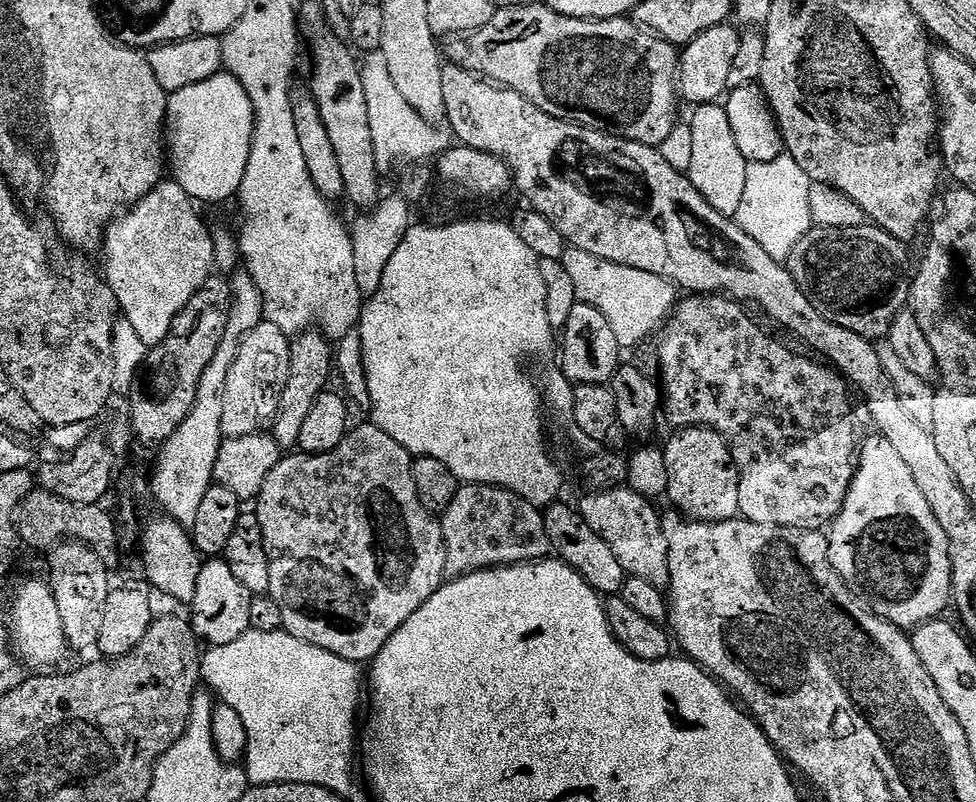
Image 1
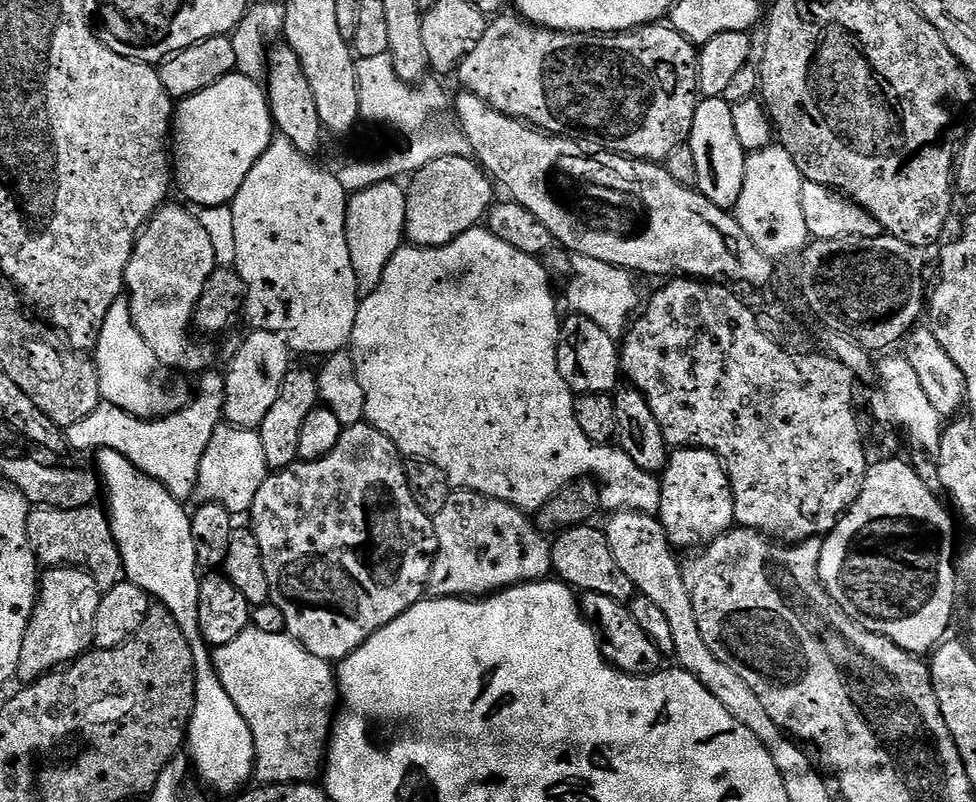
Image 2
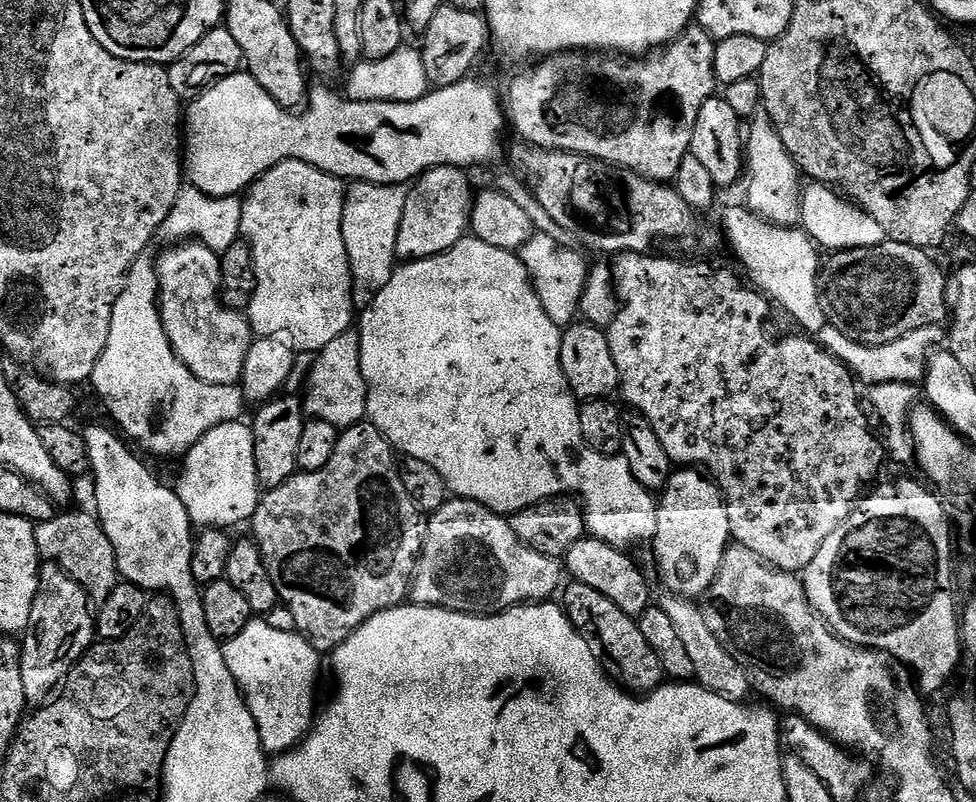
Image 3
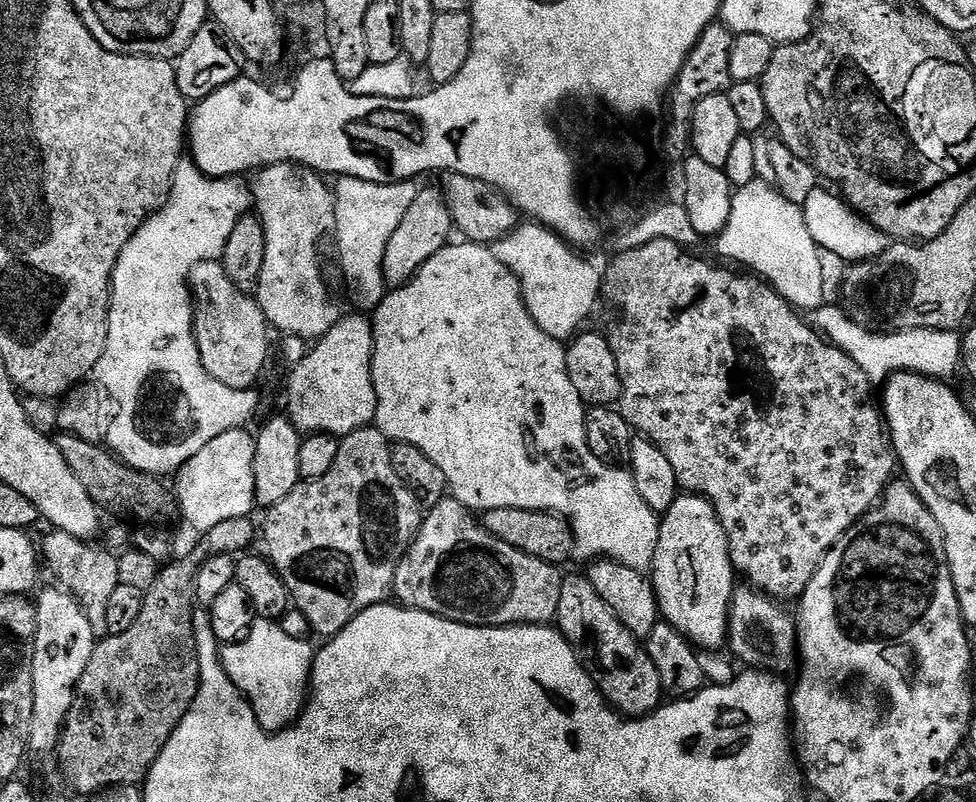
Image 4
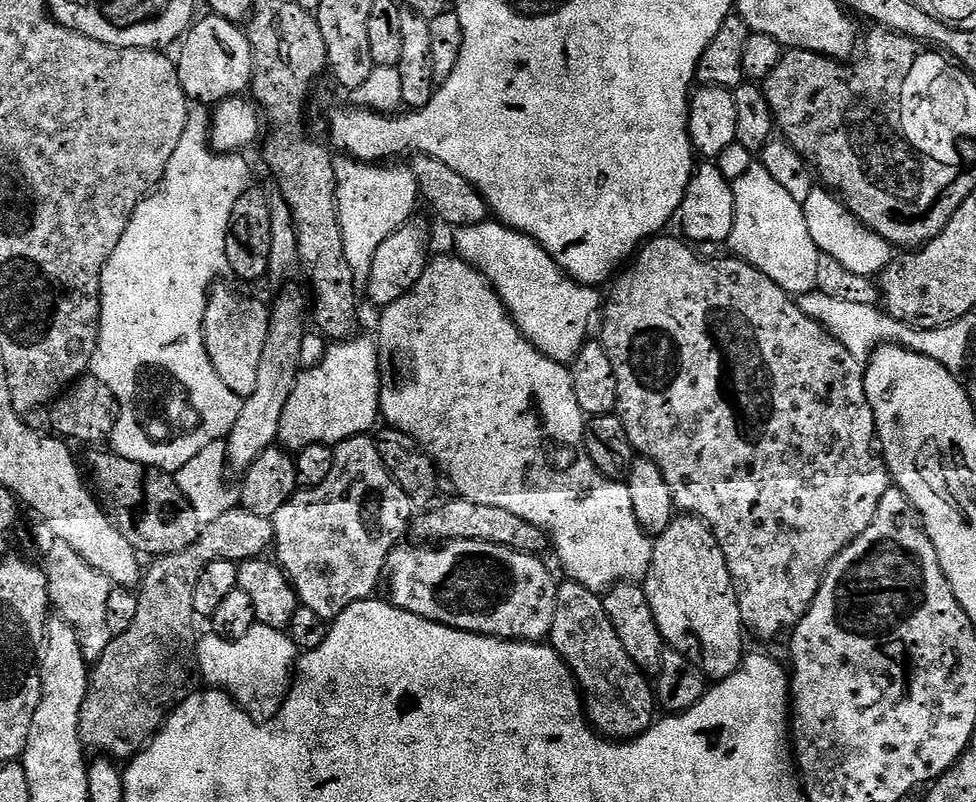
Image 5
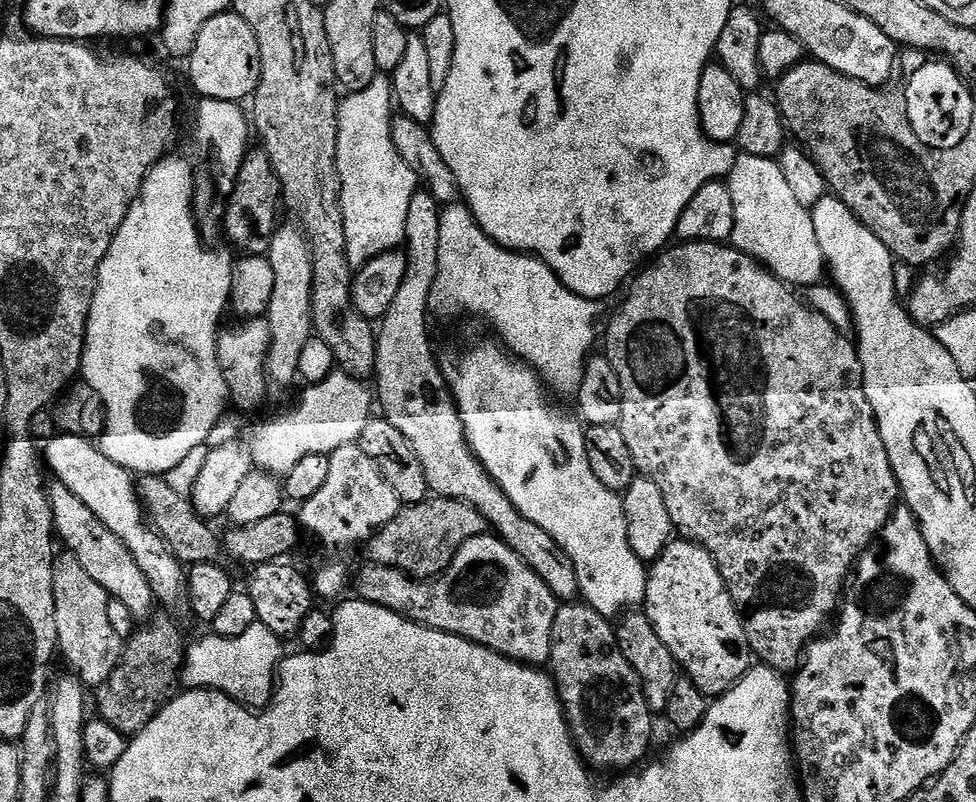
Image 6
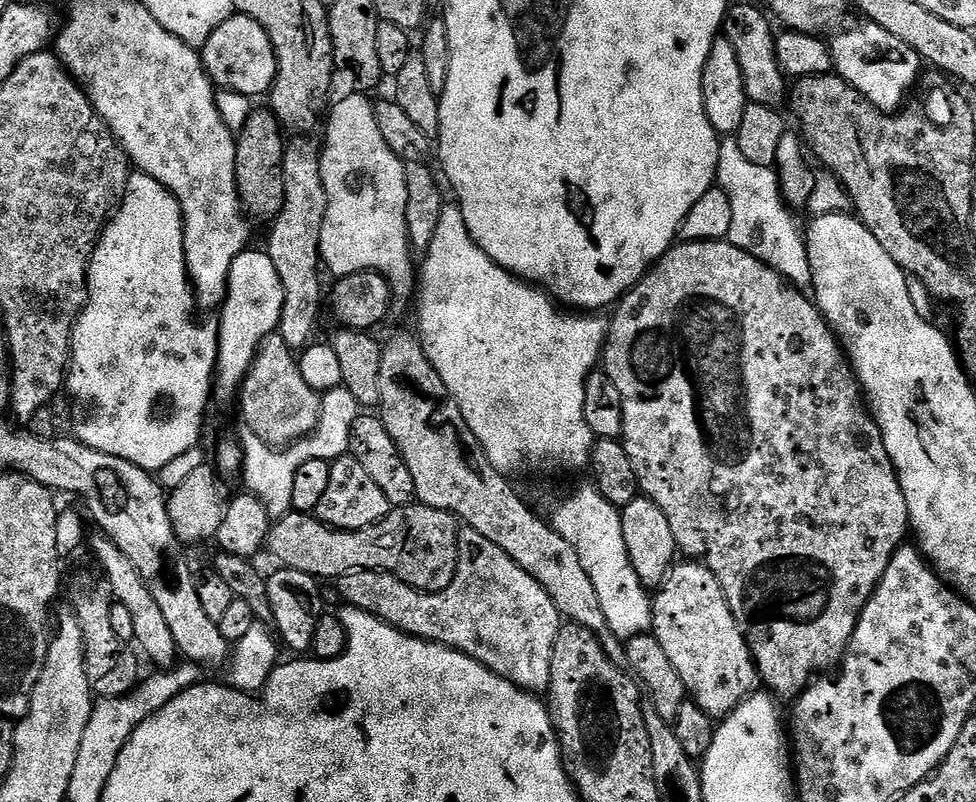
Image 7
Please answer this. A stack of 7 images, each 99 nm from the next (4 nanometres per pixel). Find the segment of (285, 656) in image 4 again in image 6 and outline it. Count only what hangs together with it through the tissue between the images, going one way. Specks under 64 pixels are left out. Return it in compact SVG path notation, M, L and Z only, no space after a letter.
M259 622L250 626L246 634L238 634L238 638L207 635L187 645L182 673L183 687L188 690L212 688L215 692L226 693L229 698L240 701L249 709L267 708L272 701L274 673L279 669L282 659L281 637Z

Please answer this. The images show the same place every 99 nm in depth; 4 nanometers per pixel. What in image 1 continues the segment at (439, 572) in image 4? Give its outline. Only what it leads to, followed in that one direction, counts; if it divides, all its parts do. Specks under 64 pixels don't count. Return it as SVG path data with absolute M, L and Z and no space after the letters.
M464 484L442 513L445 573L449 577L468 576L487 568L507 568L513 564L534 564L549 559L552 543L546 534L544 512L526 498L492 484Z

